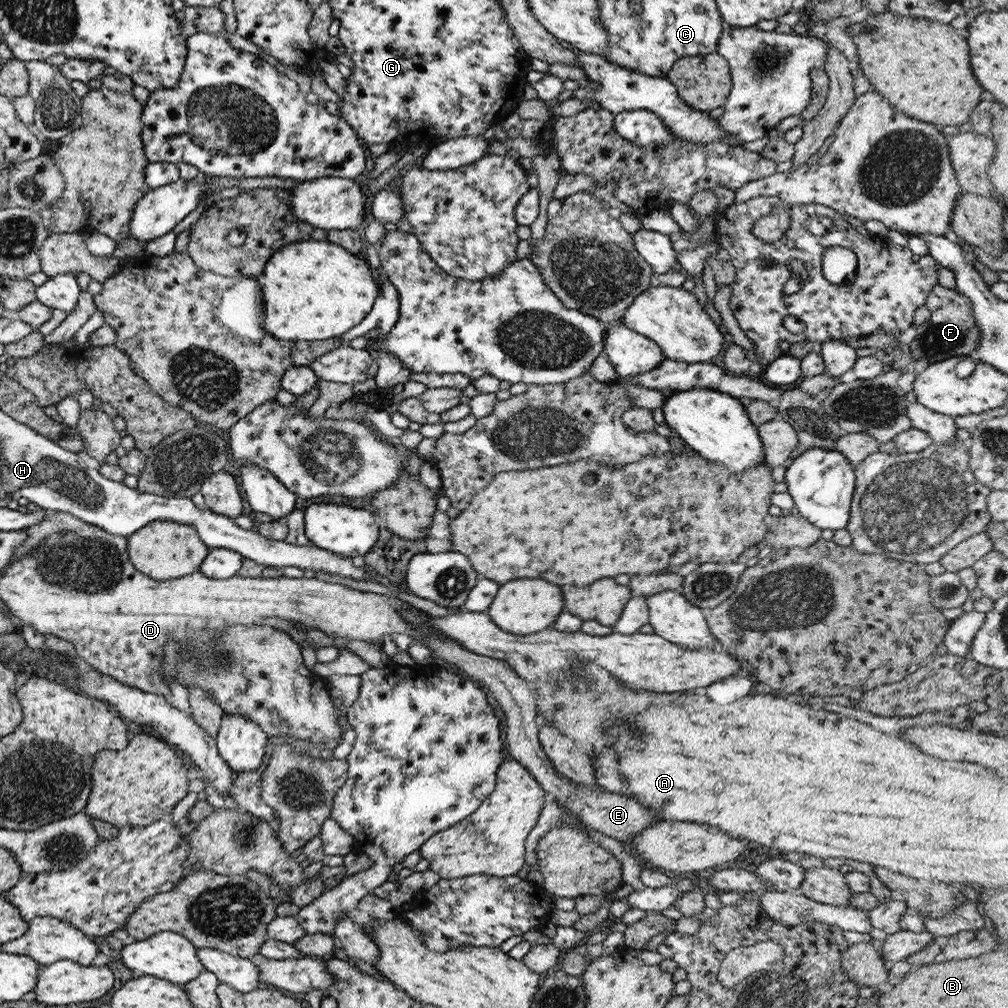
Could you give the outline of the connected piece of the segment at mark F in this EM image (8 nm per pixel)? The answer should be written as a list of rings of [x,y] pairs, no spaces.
[[[953,301],[943,302],[940,307],[931,311],[926,321],[916,327],[916,332],[917,335],[909,343],[910,355],[916,360],[927,360],[927,364],[951,357],[967,356],[977,348],[980,338],[972,308]]]

